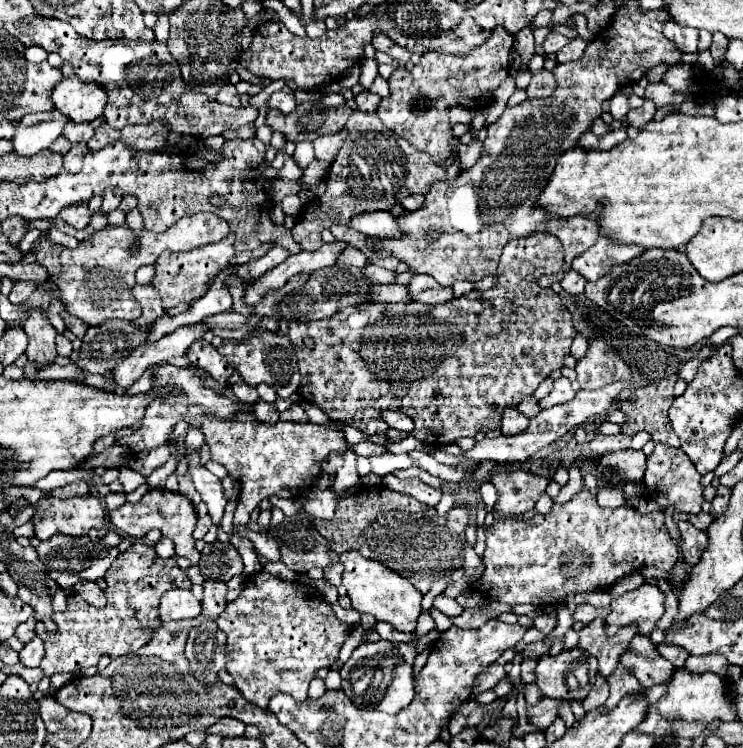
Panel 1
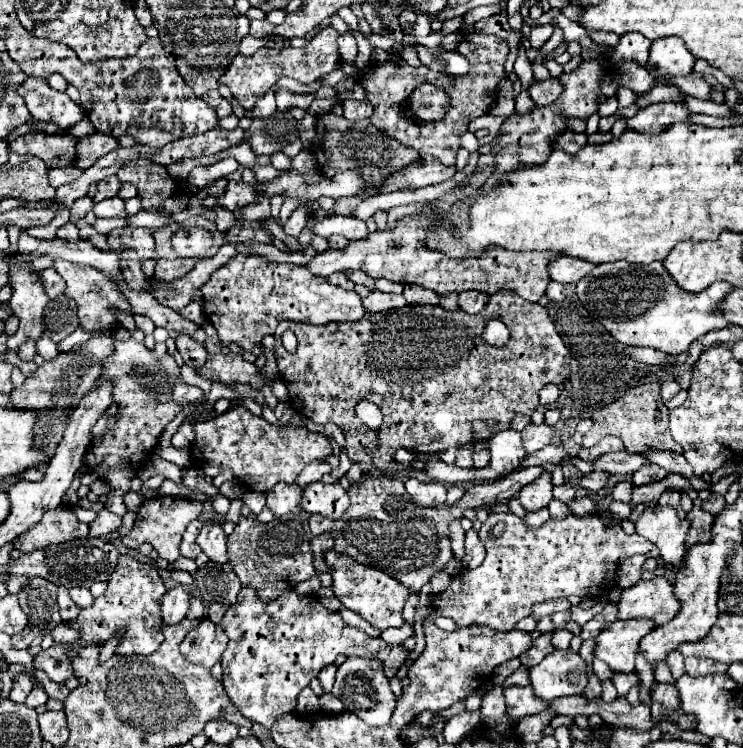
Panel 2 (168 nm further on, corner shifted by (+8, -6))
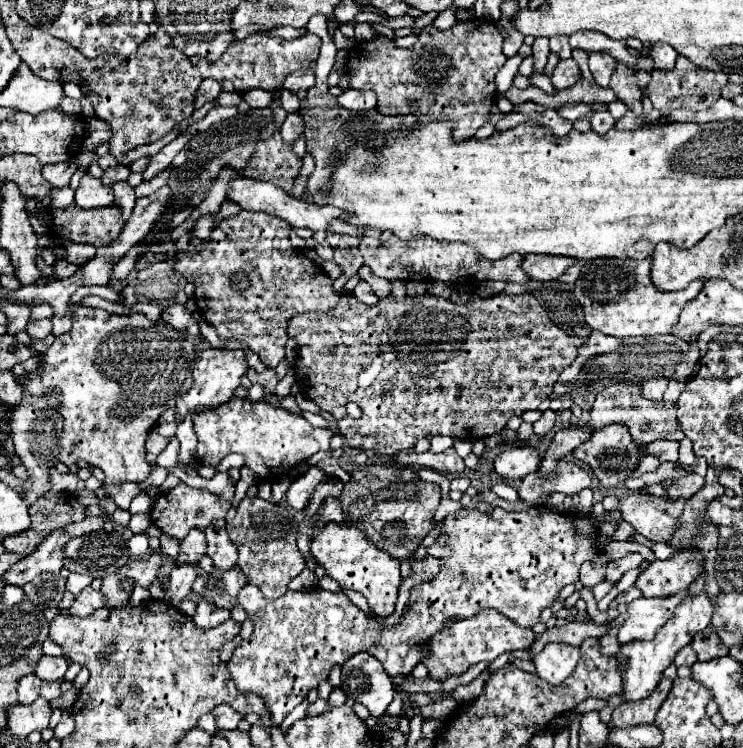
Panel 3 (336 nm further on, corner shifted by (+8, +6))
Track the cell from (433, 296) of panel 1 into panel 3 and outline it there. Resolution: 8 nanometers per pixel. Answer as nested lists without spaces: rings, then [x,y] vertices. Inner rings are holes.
[[[360,280],[358,282],[358,286],[354,288],[354,292],[352,292],[360,302],[364,302],[364,304],[378,304],[380,302],[380,298],[370,290],[370,284],[368,282],[364,282],[364,280]]]

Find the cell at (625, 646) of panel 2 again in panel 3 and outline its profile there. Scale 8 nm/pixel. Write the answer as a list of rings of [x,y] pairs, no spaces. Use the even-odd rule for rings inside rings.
[[[678,592],[668,598],[638,598],[628,604],[628,618],[618,630],[618,644],[634,640],[652,640],[660,626],[672,618],[674,608],[682,602],[688,592]]]

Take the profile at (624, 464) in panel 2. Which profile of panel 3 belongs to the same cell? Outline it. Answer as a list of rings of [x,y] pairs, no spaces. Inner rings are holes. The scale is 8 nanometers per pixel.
[[[652,442],[642,446],[642,454],[652,454],[660,462],[676,462],[678,460],[678,442]]]

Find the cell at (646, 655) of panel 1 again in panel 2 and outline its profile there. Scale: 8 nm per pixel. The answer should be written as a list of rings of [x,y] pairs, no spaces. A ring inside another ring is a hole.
[[[656,684],[652,690],[652,716],[654,720],[670,720],[678,724],[680,730],[696,732],[696,720],[692,714],[680,710],[680,696],[670,684]]]

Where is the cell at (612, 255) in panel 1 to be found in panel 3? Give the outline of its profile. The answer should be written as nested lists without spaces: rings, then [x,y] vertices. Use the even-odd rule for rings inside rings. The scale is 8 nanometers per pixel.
[[[526,256],[524,270],[532,280],[556,280],[578,260],[568,260],[568,256]]]

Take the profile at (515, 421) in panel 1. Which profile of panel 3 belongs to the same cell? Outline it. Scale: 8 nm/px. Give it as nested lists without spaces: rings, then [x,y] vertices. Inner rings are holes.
[[[508,446],[494,458],[494,470],[506,478],[522,478],[536,472],[540,464],[540,452],[532,446]]]

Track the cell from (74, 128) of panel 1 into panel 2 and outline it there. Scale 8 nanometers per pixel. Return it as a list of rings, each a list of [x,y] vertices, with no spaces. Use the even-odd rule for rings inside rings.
[[[28,132],[10,142],[10,152],[32,154],[48,164],[48,170],[74,164],[76,158],[76,138],[72,134],[34,134]]]

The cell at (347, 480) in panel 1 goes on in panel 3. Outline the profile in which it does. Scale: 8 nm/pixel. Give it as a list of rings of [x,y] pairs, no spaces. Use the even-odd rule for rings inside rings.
[[[310,466],[306,474],[302,474],[300,478],[296,478],[292,482],[292,486],[288,488],[286,492],[286,498],[288,498],[288,504],[296,510],[304,510],[314,494],[314,488],[318,484],[324,484],[324,482],[330,482],[332,476],[324,470],[320,470],[318,466]]]

